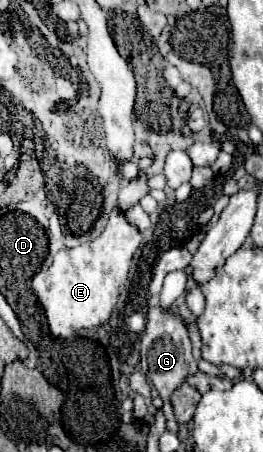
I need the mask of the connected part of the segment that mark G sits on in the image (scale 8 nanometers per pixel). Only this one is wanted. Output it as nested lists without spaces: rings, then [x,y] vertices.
[[[151,306],[147,312],[147,324],[141,336],[141,370],[147,376],[149,384],[157,391],[159,397],[163,400],[163,414],[167,418],[167,430],[177,434],[179,432],[179,424],[173,416],[173,408],[171,408],[171,395],[177,389],[181,382],[185,382],[187,376],[193,376],[199,372],[197,362],[191,354],[191,340],[189,340],[189,332],[179,316],[177,310],[173,308],[161,308]]]

